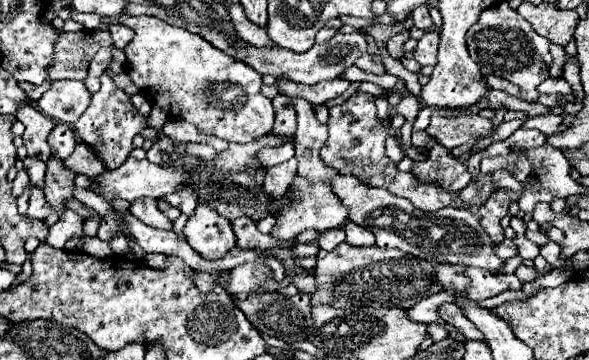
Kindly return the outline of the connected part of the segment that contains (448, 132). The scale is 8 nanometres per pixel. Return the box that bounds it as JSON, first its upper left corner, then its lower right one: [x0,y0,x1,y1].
[427,108,495,148]

